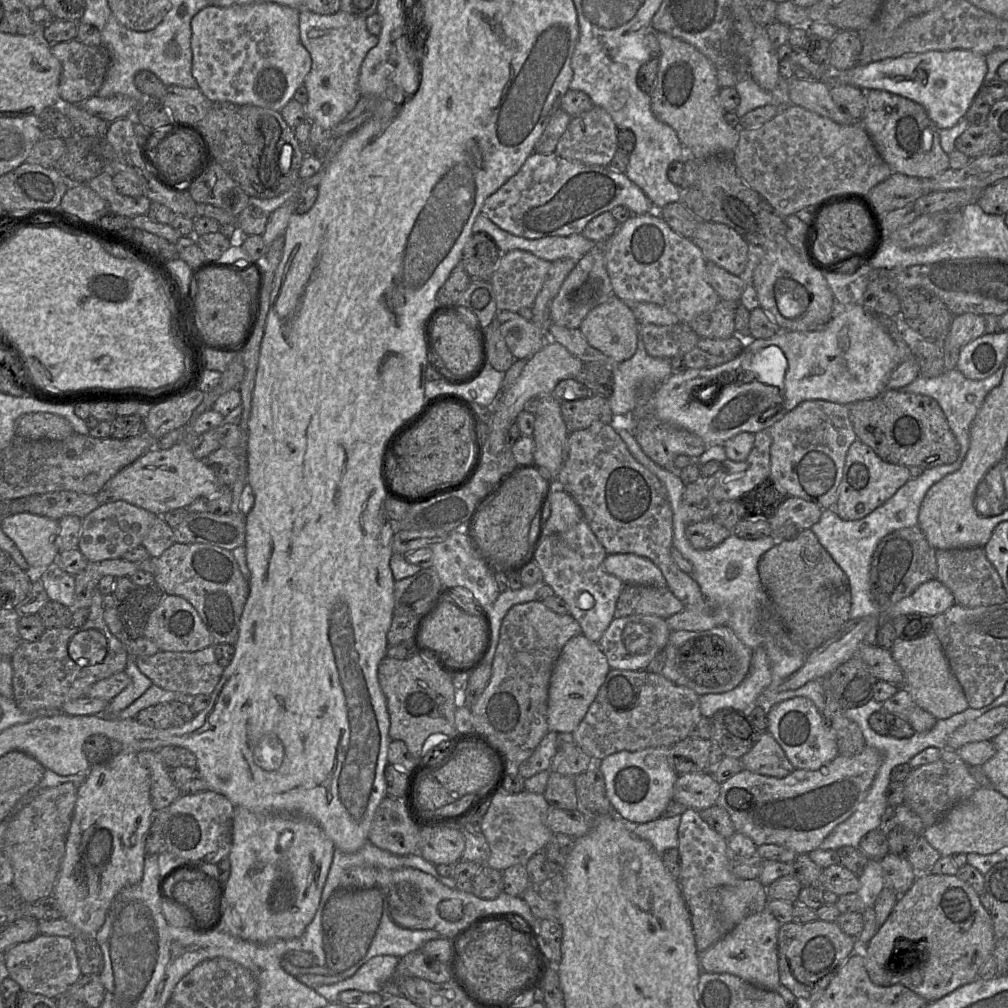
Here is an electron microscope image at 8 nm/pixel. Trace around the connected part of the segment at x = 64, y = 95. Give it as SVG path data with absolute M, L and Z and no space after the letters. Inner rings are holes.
M75 39L50 45L52 54L60 61L62 67L59 80L60 102L82 104L96 95L103 84L110 64L110 54L107 48L103 45L88 46Z

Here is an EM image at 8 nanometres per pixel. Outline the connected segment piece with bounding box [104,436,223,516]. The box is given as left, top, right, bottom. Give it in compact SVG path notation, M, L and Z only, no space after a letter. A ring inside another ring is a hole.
M190 436L186 440L174 445L170 449L160 450L153 448L139 457L130 465L120 470L105 485L104 488L110 490L118 500L123 500L129 504L162 516L166 512L177 508L185 508L198 498L211 498L218 493L223 485L215 475L214 471L200 459L197 459L190 448Z

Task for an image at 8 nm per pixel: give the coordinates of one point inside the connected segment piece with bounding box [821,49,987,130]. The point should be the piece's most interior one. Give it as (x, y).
(945, 83)

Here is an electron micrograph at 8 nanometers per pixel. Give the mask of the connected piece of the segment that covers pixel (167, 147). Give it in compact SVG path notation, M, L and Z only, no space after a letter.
M177 130L157 142L152 147L147 144L147 151L158 170L170 182L185 178L195 168L203 147L201 136L195 131Z

